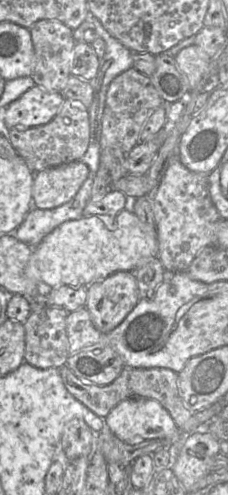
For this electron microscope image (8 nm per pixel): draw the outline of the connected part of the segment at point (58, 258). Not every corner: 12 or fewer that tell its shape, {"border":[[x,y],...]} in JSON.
{"border":[[126,209],[66,221],[32,248],[42,288],[89,286],[158,257]]}

